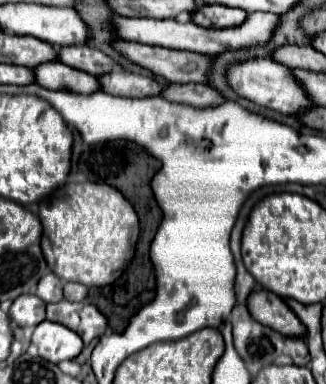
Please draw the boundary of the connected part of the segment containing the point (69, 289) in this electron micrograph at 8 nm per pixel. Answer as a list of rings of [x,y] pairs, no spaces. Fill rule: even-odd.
[[[66,283],[64,285],[64,299],[66,301],[84,301],[88,289],[80,283]]]

